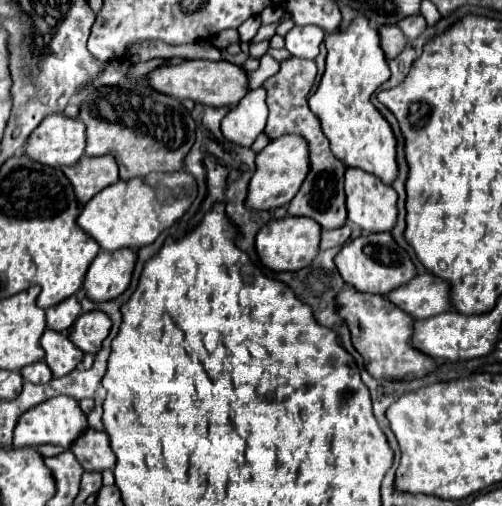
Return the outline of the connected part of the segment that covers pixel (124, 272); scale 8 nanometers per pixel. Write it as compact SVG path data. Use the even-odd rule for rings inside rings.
M132 249L100 251L92 261L84 289L92 301L110 301L122 295L132 279L136 265L136 253Z

